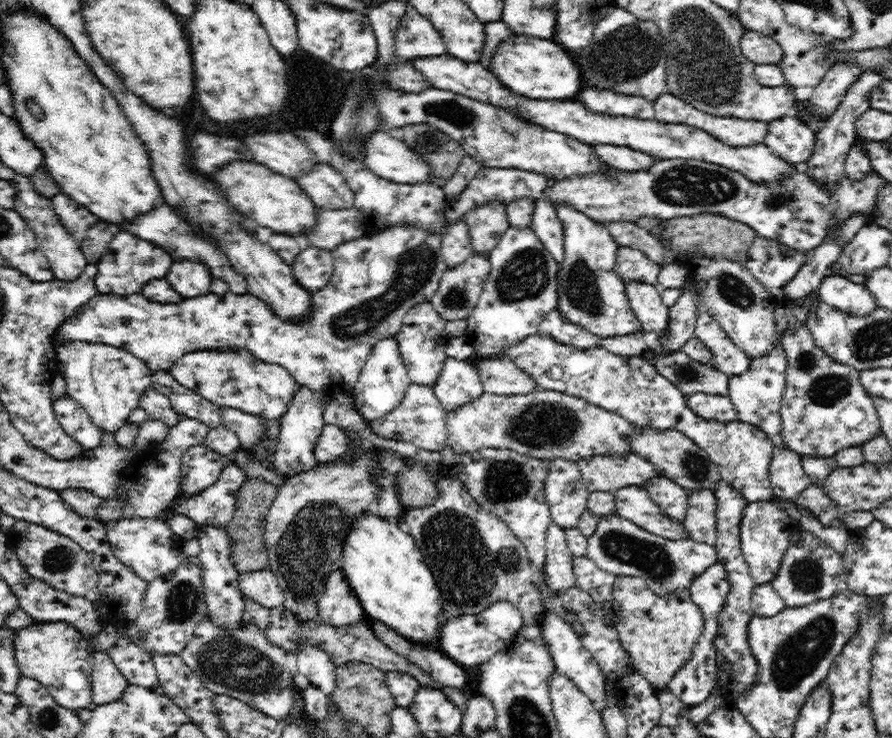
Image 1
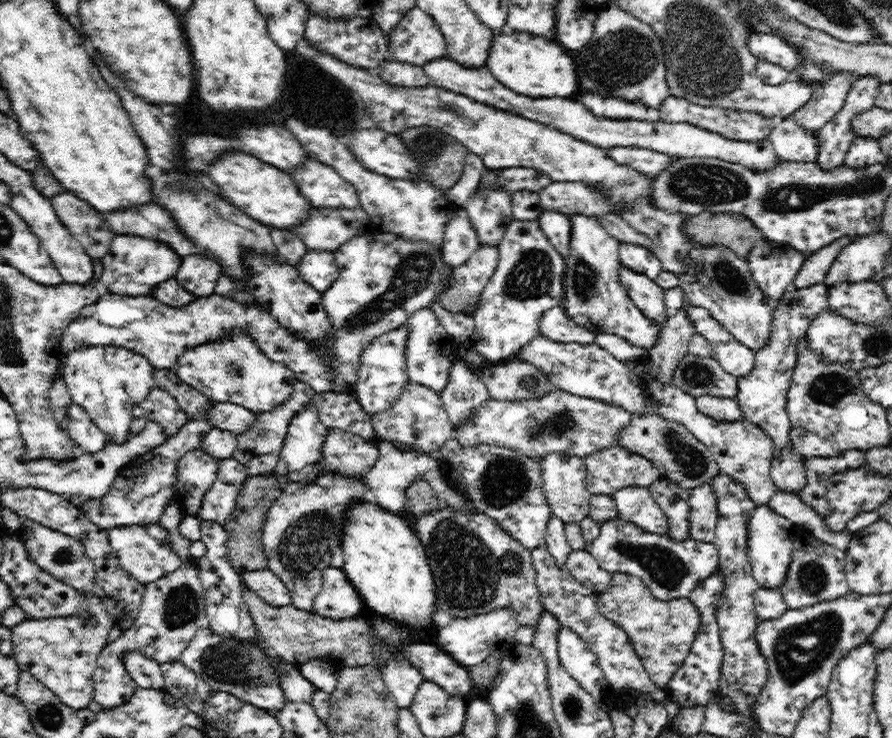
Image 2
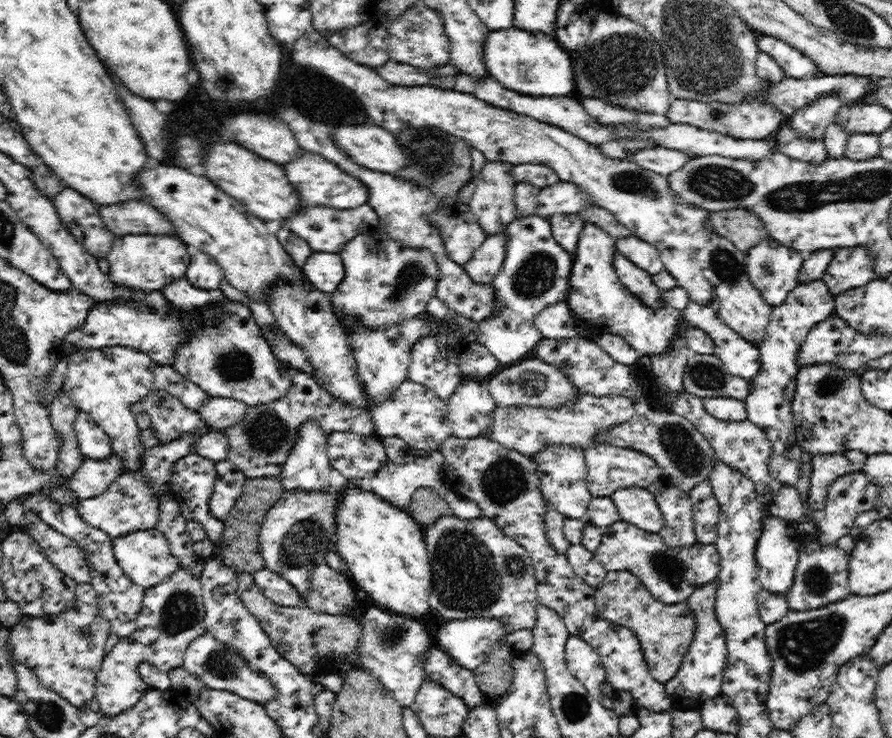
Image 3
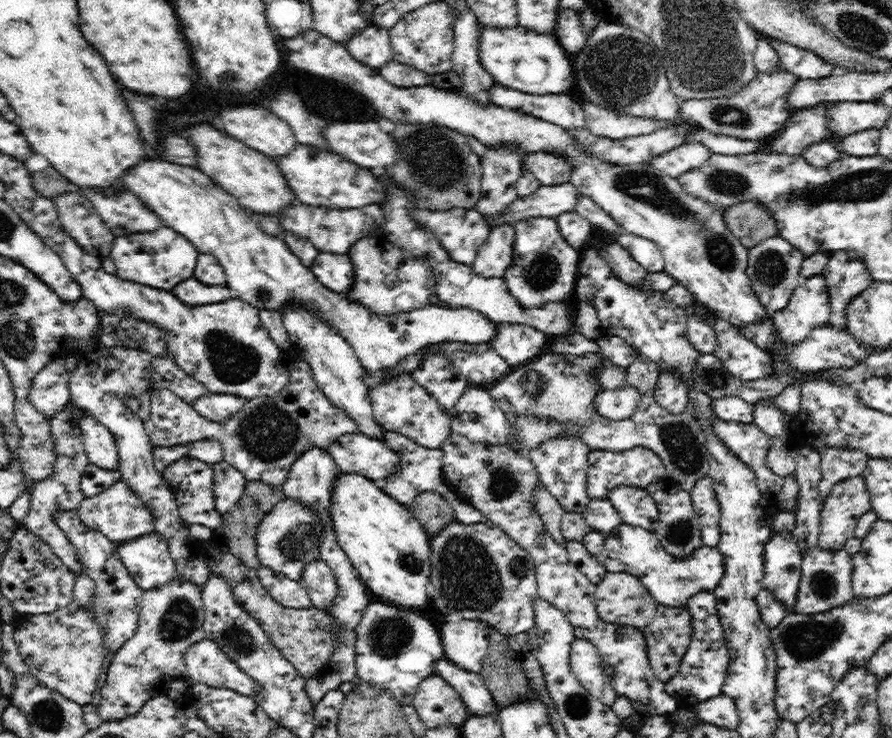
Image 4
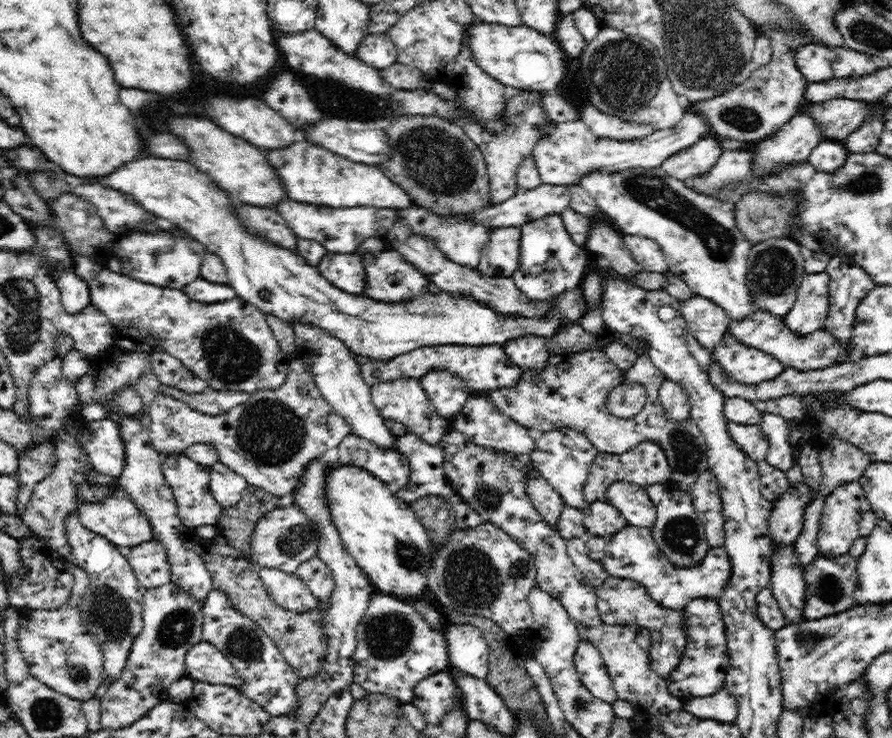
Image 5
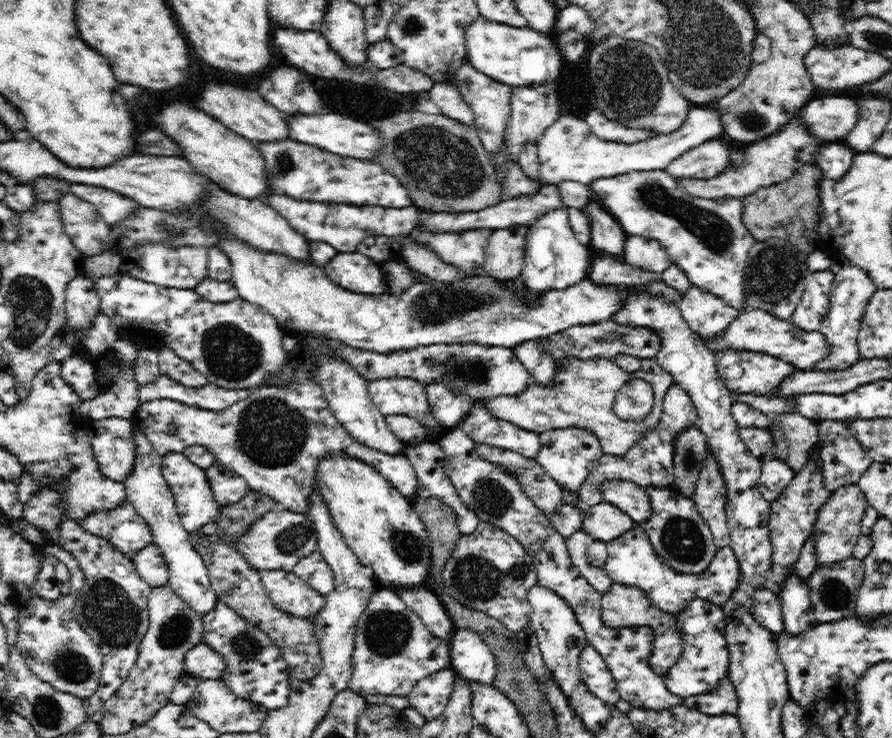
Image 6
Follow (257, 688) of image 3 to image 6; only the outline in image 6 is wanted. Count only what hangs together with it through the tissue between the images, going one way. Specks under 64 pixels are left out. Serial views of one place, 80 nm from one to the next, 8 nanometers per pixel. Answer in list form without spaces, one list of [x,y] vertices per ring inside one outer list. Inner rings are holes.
[[[197,644],[185,654],[185,675],[197,679],[220,680],[226,672],[226,661],[209,644]]]

